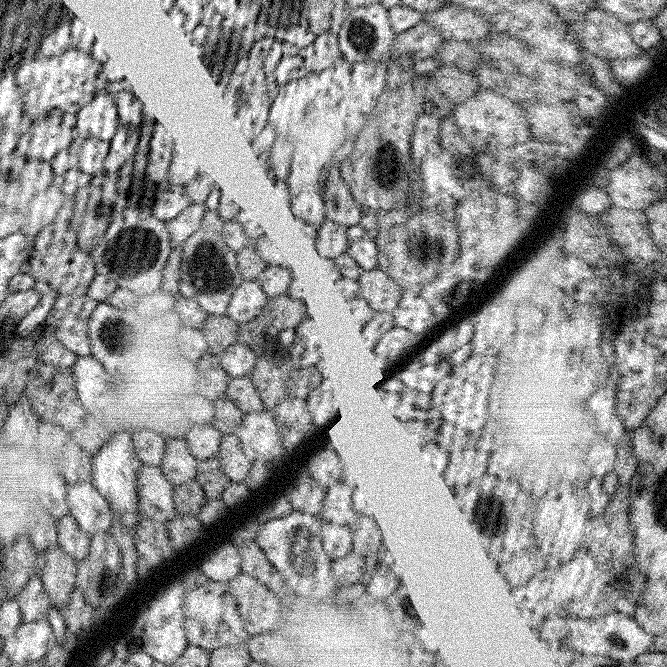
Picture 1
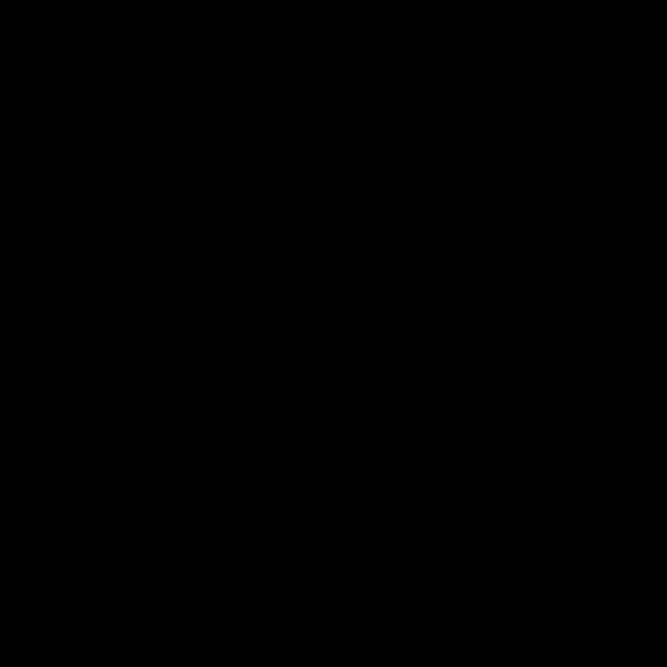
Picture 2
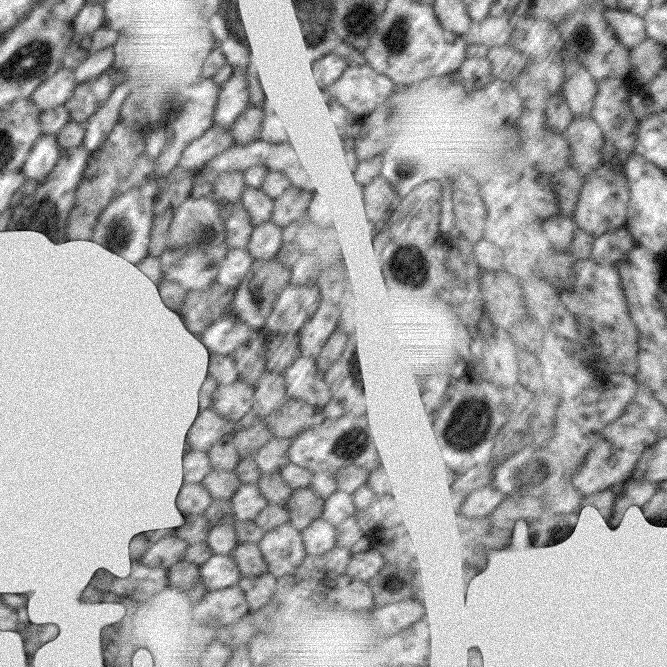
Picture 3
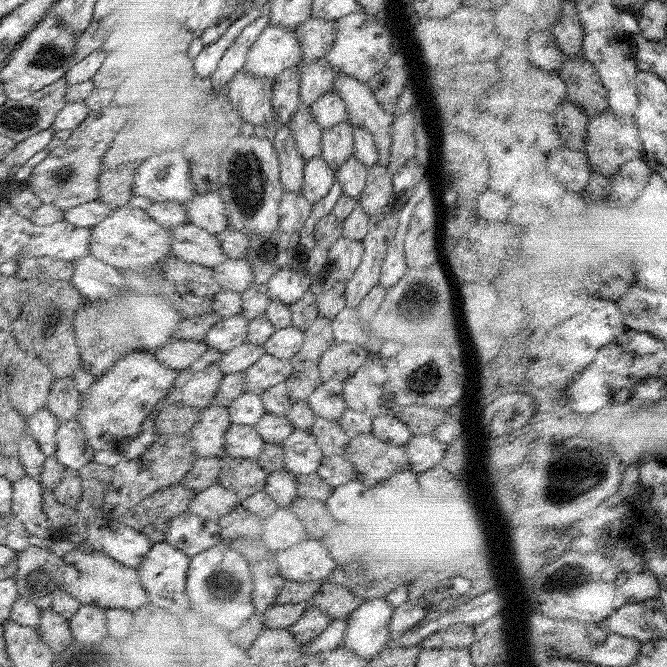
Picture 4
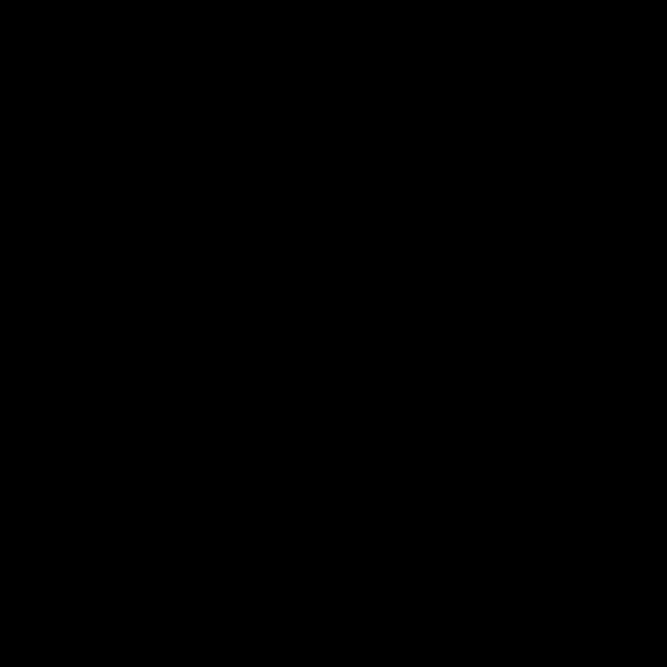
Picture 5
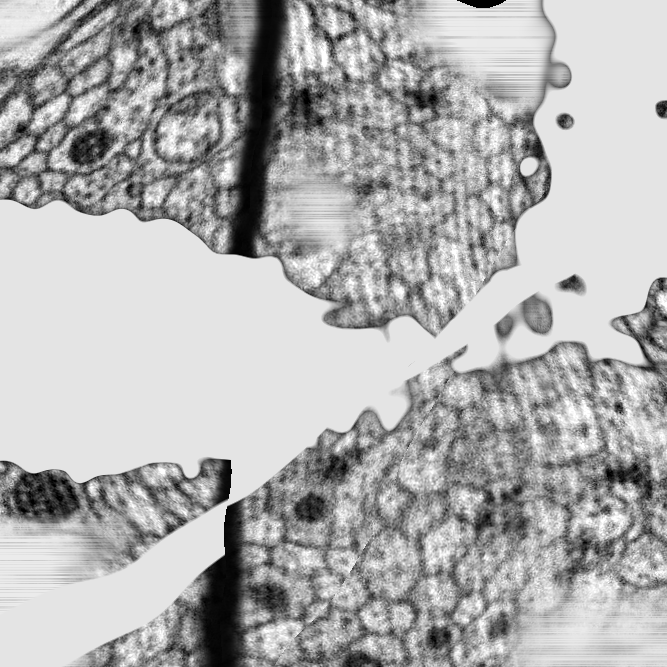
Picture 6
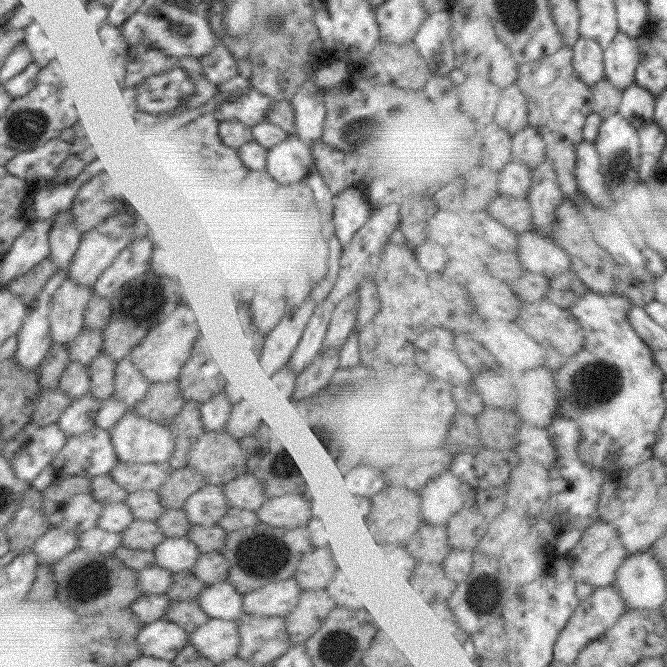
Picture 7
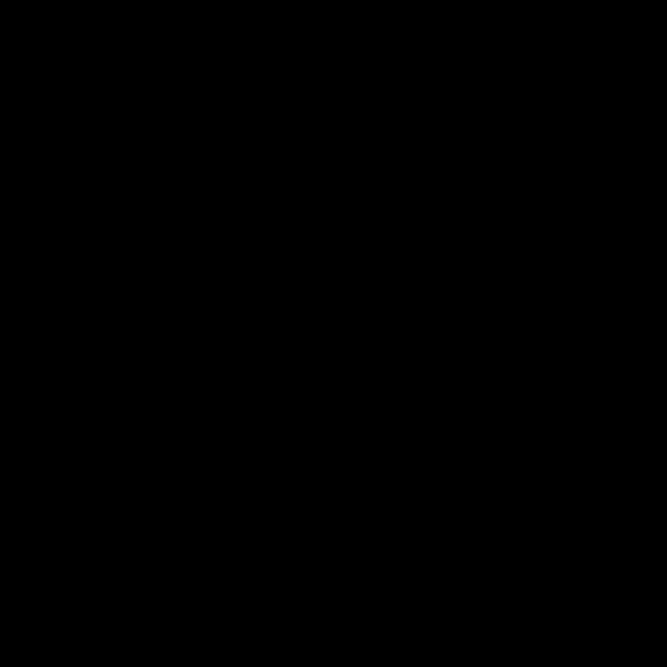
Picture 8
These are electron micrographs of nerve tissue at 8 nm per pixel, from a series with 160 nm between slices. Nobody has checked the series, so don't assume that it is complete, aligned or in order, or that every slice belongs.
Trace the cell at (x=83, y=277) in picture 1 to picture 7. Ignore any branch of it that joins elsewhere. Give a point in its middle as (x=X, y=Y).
(x=0, y=219)

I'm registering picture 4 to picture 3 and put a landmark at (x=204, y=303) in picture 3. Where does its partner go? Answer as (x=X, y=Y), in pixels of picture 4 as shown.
(x=275, y=254)

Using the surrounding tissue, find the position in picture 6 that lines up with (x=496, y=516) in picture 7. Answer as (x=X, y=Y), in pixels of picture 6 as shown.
(x=504, y=549)

